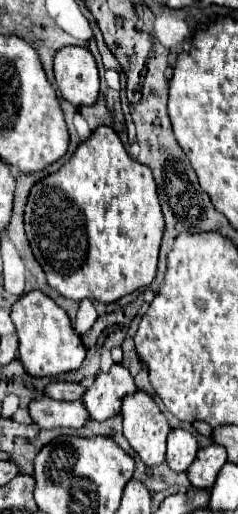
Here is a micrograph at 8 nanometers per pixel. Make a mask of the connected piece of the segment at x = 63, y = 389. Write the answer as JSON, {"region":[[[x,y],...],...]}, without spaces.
{"region":[[[49,382],[45,388],[45,396],[53,400],[79,400],[83,396],[85,388],[77,382]]]}

